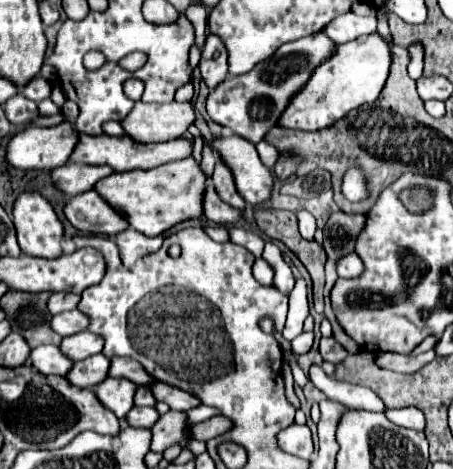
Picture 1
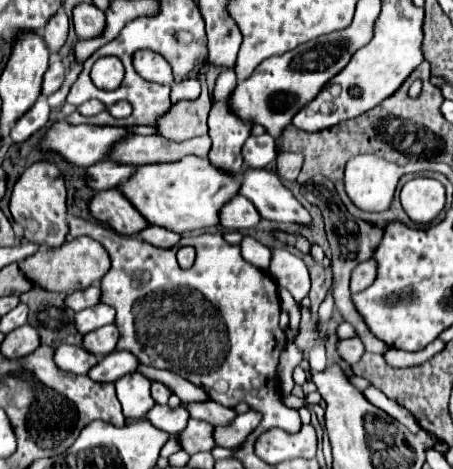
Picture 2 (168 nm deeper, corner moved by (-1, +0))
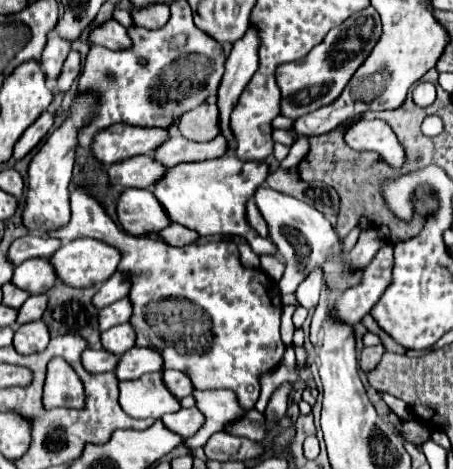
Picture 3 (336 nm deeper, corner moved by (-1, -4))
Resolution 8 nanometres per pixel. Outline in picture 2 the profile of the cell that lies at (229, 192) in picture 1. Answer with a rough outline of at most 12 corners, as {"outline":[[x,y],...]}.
{"outline":[[233,68],[223,70],[209,114],[209,160],[237,176],[241,148],[251,124],[227,106],[235,86]]}

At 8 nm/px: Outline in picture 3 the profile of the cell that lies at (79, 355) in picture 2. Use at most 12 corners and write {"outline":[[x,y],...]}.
{"outline":[[85,350],[85,370],[93,374],[115,370],[119,356],[107,350]]}

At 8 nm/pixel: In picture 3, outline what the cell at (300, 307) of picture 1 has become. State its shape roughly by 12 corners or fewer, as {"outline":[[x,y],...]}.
{"outline":[[235,154],[177,164],[153,194],[201,236],[275,254],[245,206],[267,162]]}

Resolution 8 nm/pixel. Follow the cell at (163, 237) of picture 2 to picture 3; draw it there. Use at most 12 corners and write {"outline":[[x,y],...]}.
{"outline":[[171,224],[161,230],[161,238],[171,246],[185,246],[199,238],[195,230]]}

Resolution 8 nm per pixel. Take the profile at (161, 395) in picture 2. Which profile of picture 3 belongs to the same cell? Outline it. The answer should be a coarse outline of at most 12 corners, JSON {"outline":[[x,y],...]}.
{"outline":[[165,370],[163,380],[169,392],[185,398],[193,382],[181,370]]}

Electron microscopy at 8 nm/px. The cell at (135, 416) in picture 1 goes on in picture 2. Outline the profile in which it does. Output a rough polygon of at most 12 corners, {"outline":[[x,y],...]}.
{"outline":[[181,406],[151,408],[145,418],[167,434],[179,434],[189,414]]}

